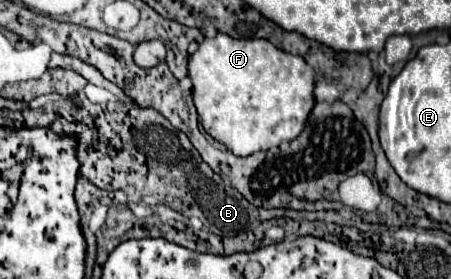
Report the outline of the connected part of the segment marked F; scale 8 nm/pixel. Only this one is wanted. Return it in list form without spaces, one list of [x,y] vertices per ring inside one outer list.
[[[221,31],[215,37],[205,37],[189,57],[189,77],[193,81],[193,101],[203,129],[241,157],[277,147],[281,141],[295,139],[303,131],[315,103],[313,67],[307,65],[301,55],[285,53],[267,39],[233,39]]]

